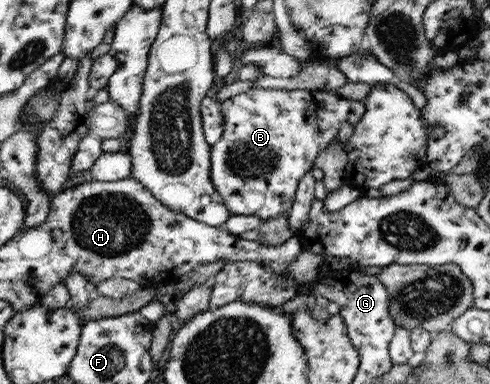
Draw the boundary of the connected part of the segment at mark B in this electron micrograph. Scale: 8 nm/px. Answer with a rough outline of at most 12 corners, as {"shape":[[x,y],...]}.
{"shape":[[252,87],[220,103],[213,181],[235,215],[290,212],[363,101]]}

